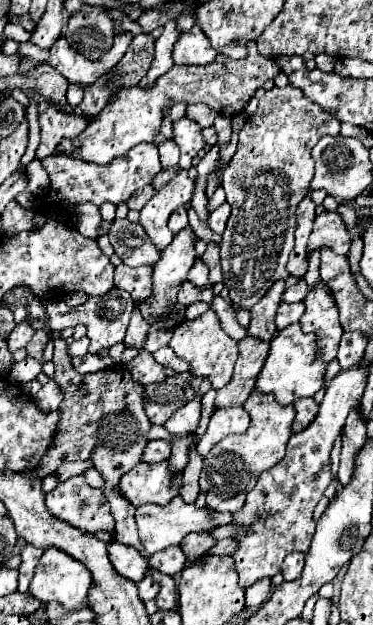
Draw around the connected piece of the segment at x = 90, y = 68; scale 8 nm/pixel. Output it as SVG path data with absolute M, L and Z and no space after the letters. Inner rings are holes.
M125 31L115 35L115 45L113 49L99 61L89 61L83 55L79 55L65 37L59 37L59 41L49 49L51 55L47 59L49 65L53 65L69 83L81 83L81 85L89 85L93 83L99 75L103 75L103 71L109 71L111 65L117 65L117 61L123 57L123 53L127 51L129 43L133 39L133 33Z

